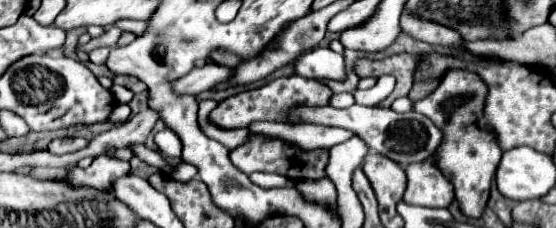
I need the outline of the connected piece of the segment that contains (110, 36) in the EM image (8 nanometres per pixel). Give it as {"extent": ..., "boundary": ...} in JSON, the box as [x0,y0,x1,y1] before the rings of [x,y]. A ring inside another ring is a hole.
{"extent":[77,26,123,53],"boundary":[[[114,26],[106,31],[102,36],[98,38],[92,38],[85,45],[78,45],[77,50],[89,53],[93,49],[102,46],[114,47],[119,40],[123,30]]]}

